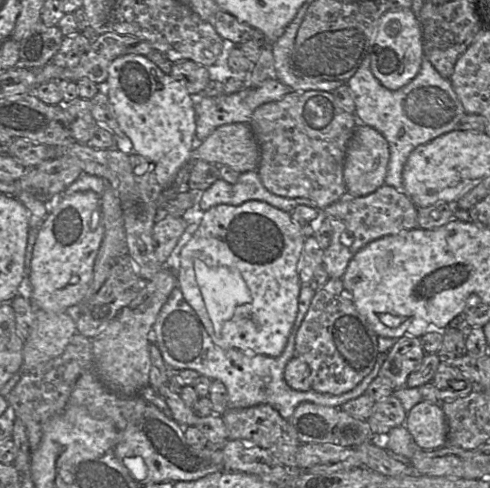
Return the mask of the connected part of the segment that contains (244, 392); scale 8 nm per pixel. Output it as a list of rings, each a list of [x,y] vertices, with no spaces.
[[[302,285],[299,295],[297,316],[291,333],[288,337],[287,345],[284,348],[282,354],[278,357],[269,357],[264,355],[245,353],[238,349],[222,349],[216,346],[210,338],[207,331],[205,330],[196,312],[186,302],[181,290],[178,287],[175,287],[172,290],[167,301],[159,311],[159,314],[151,329],[151,341],[153,341],[158,346],[163,360],[169,368],[172,368],[176,371],[194,370],[198,372],[201,376],[206,376],[211,380],[219,380],[220,382],[222,382],[225,385],[228,393],[228,408],[248,408],[259,404],[269,404],[274,409],[276,409],[279,412],[279,414],[286,420],[288,420],[293,415],[296,407],[301,402],[305,401],[321,406],[339,408],[346,402],[356,399],[366,392],[371,382],[379,376],[380,367],[387,359],[388,353],[379,353],[376,360],[376,364],[374,365],[374,368],[372,369],[370,374],[366,376],[354,389],[347,393],[341,395],[330,395],[318,393],[313,390],[297,391],[290,388],[284,379],[285,367],[289,360],[291,360],[294,357],[296,334],[309,309],[315,292],[316,291],[311,289],[308,285]]]

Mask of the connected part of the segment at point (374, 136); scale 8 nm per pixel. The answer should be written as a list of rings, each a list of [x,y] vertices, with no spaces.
[[[357,123],[348,143],[343,168],[347,193],[366,196],[384,185],[390,151],[376,129]]]

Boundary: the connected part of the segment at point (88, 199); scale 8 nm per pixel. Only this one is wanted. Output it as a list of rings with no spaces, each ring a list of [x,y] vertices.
[[[93,191],[76,192],[61,198],[39,228],[30,262],[30,302],[36,309],[62,313],[84,298],[93,278],[104,225],[101,198]]]

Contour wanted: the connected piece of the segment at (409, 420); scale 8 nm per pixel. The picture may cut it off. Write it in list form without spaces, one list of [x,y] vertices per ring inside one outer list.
[[[422,400],[407,414],[405,427],[422,450],[447,445],[447,419],[440,405]]]

